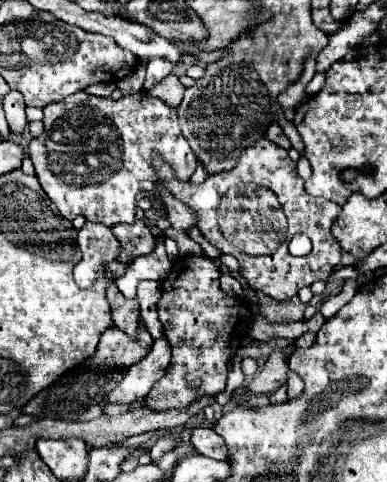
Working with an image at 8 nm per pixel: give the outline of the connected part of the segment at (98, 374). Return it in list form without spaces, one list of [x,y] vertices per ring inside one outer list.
[[[140,323],[140,335],[136,335],[136,339],[128,339],[128,335],[124,335],[124,331],[120,331],[116,325],[108,327],[98,343],[98,349],[92,357],[88,357],[86,361],[82,361],[78,367],[70,369],[62,379],[58,379],[54,385],[50,385],[48,389],[40,391],[24,409],[22,413],[30,413],[30,415],[38,415],[42,417],[54,417],[54,419],[78,419],[80,413],[84,413],[86,409],[94,407],[96,403],[100,403],[122,379],[122,375],[126,373],[126,369],[130,365],[134,365],[140,357],[146,355],[148,347],[152,345],[152,337],[146,331],[146,327]]]

